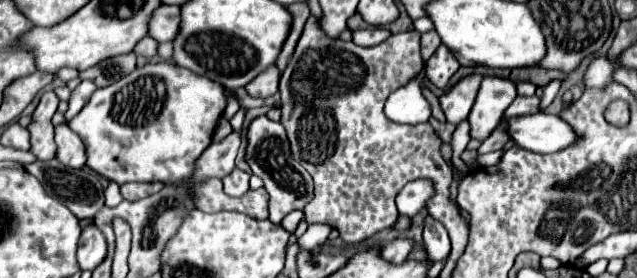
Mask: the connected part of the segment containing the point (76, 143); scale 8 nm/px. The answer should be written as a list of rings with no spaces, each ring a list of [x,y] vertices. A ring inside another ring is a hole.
[[[68,125],[56,127],[56,159],[62,165],[82,169],[86,165],[86,153],[84,153],[84,143],[76,133],[68,129]]]

